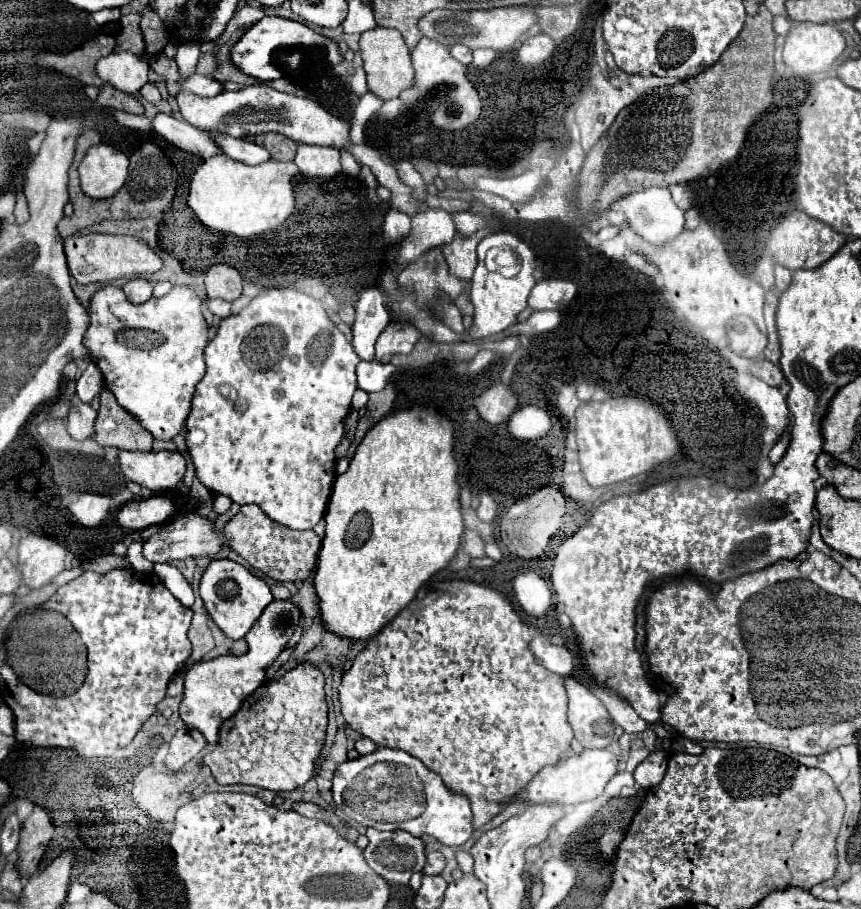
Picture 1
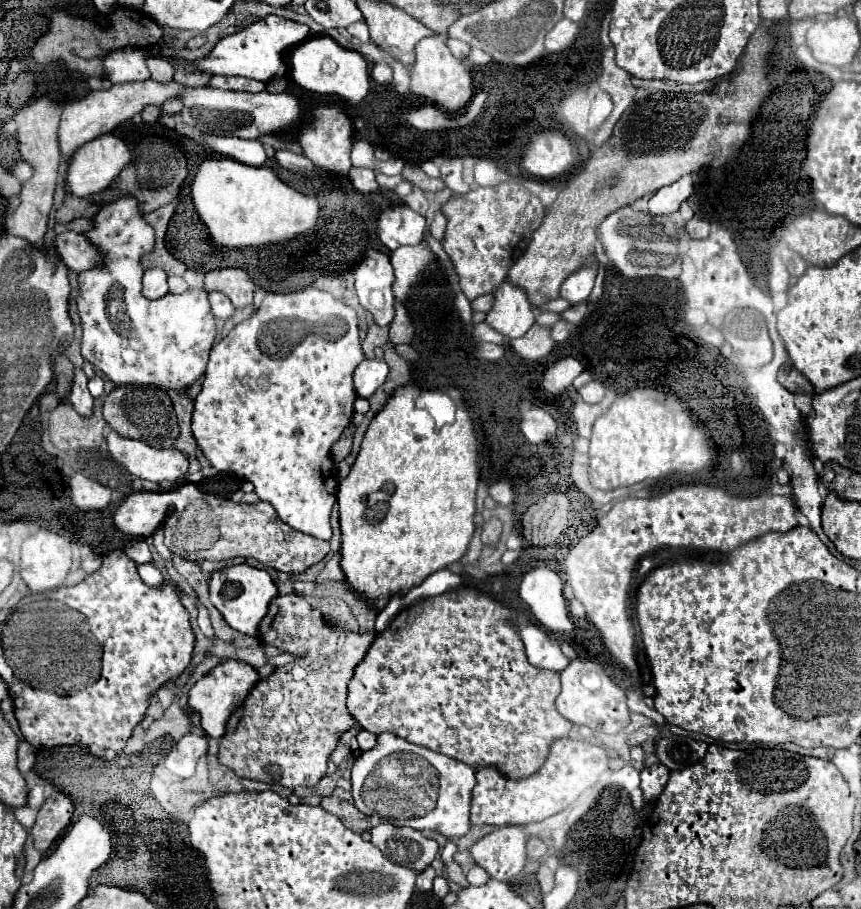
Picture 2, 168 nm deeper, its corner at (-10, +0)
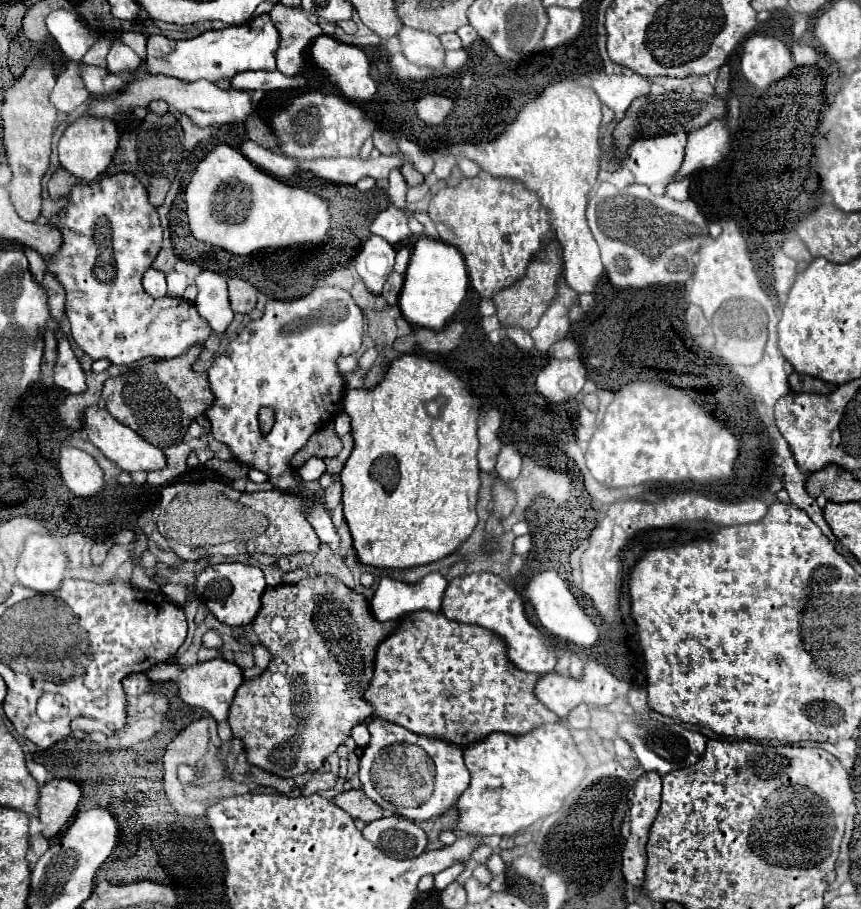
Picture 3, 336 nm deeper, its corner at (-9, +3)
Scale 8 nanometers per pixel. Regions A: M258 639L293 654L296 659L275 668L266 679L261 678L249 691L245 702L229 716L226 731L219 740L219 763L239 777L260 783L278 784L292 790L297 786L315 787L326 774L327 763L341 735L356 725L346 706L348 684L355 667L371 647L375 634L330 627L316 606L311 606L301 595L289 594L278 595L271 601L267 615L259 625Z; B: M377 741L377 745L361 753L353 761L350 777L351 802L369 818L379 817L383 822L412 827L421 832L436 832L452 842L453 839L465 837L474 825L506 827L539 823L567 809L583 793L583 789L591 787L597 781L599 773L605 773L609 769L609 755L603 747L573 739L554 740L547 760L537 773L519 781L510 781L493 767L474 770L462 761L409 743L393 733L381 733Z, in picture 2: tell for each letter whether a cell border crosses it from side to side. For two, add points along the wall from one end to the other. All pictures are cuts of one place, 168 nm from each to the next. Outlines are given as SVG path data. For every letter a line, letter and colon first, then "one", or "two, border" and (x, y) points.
A: one
B: two, border (476, 770), (474, 772), (475, 784), (471, 792), (469, 816), (472, 825)

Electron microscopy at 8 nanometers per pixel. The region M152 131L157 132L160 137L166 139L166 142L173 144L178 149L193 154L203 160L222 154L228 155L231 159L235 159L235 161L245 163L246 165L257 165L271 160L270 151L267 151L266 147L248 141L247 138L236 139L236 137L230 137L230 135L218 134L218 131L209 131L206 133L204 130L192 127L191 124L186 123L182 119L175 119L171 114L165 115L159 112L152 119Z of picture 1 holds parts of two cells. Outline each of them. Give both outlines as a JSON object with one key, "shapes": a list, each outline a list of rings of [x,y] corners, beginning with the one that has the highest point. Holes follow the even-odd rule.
{"shapes":[[[[158,113],[152,119],[152,131],[178,149],[206,160],[224,154],[223,149],[204,130],[192,127],[171,114]]],[[[209,131],[207,134],[219,144],[225,155],[235,161],[246,165],[257,165],[271,160],[270,151],[267,151],[266,147],[248,141],[247,138],[236,139],[230,135],[218,134],[218,131]]]]}

